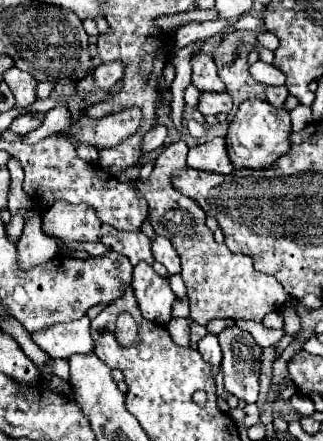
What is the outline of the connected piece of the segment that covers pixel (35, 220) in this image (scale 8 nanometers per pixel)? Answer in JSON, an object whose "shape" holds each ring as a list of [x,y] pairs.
{"shape":[[[29,211],[25,215],[25,229],[21,239],[17,241],[17,253],[21,267],[47,263],[59,253],[57,241],[41,231],[41,217],[35,211]]]}

